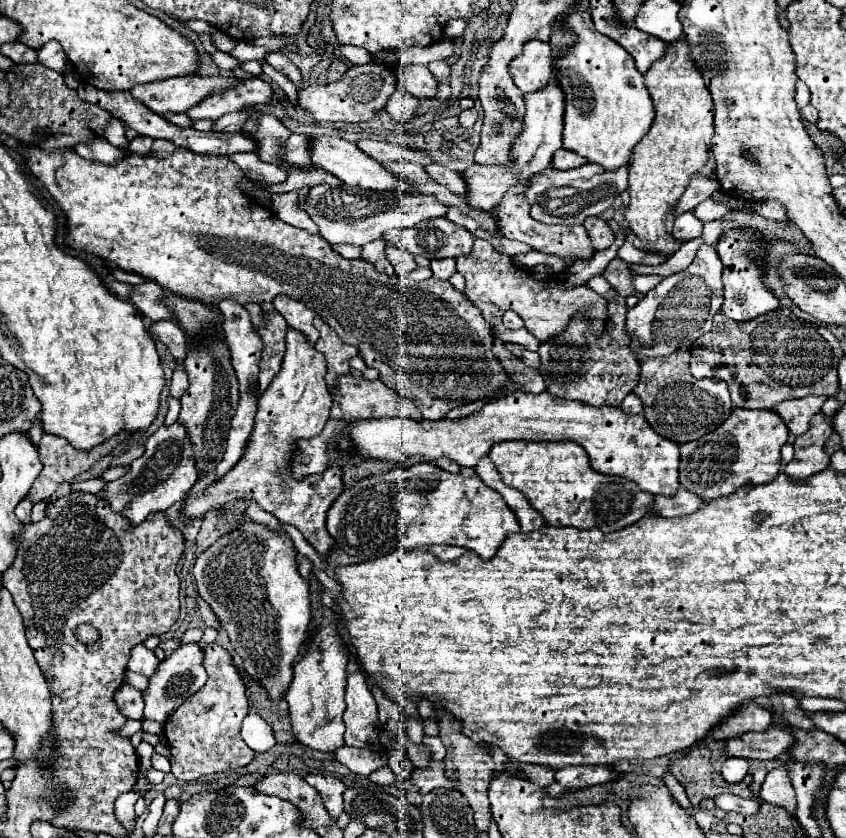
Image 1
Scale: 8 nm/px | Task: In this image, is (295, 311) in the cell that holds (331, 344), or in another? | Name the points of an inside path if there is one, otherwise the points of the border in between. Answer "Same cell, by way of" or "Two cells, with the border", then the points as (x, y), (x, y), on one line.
Two cells, with the border (314, 347), (320, 337), (318, 329), (314, 326), (314, 320), (315, 317), (317, 317)

